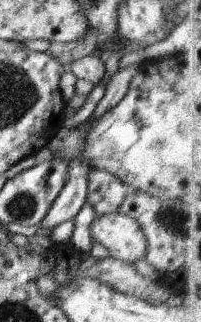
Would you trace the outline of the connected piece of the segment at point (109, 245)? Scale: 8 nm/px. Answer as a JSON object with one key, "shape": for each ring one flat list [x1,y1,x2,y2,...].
{"shape":[[106,214,94,217,89,227,91,239,106,249,108,257,127,264,145,257,144,234,138,222,130,216]]}

